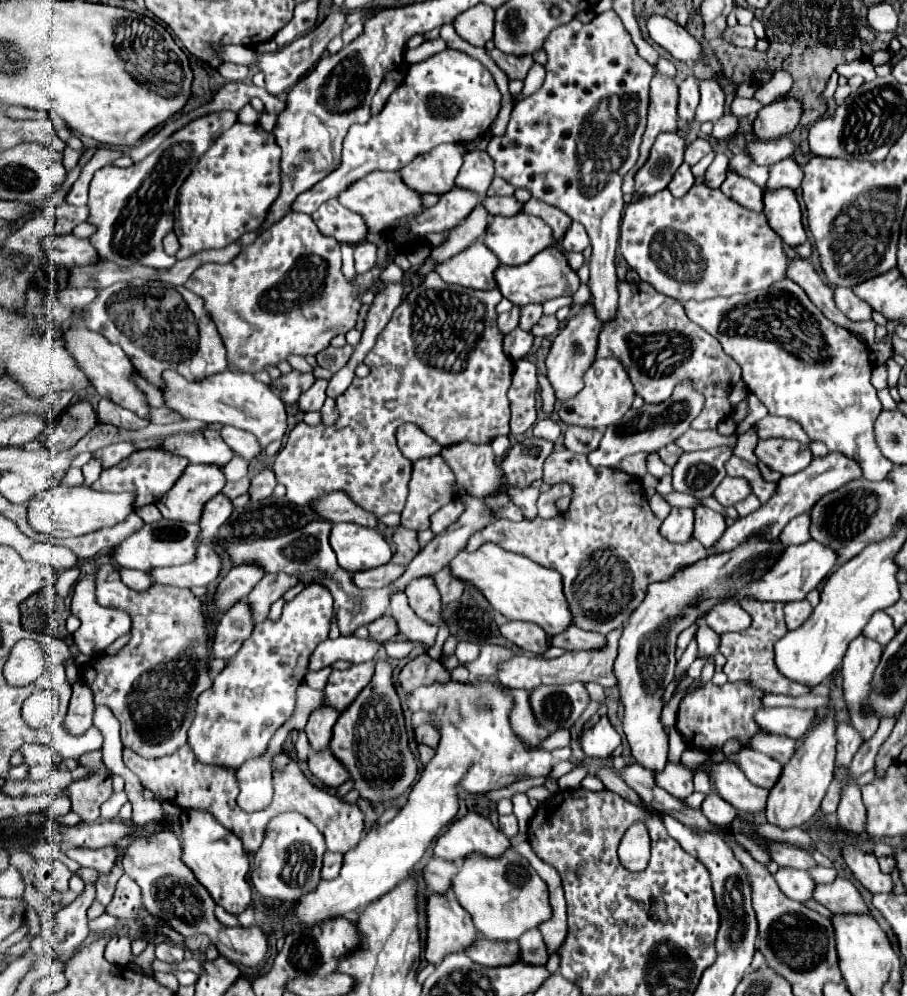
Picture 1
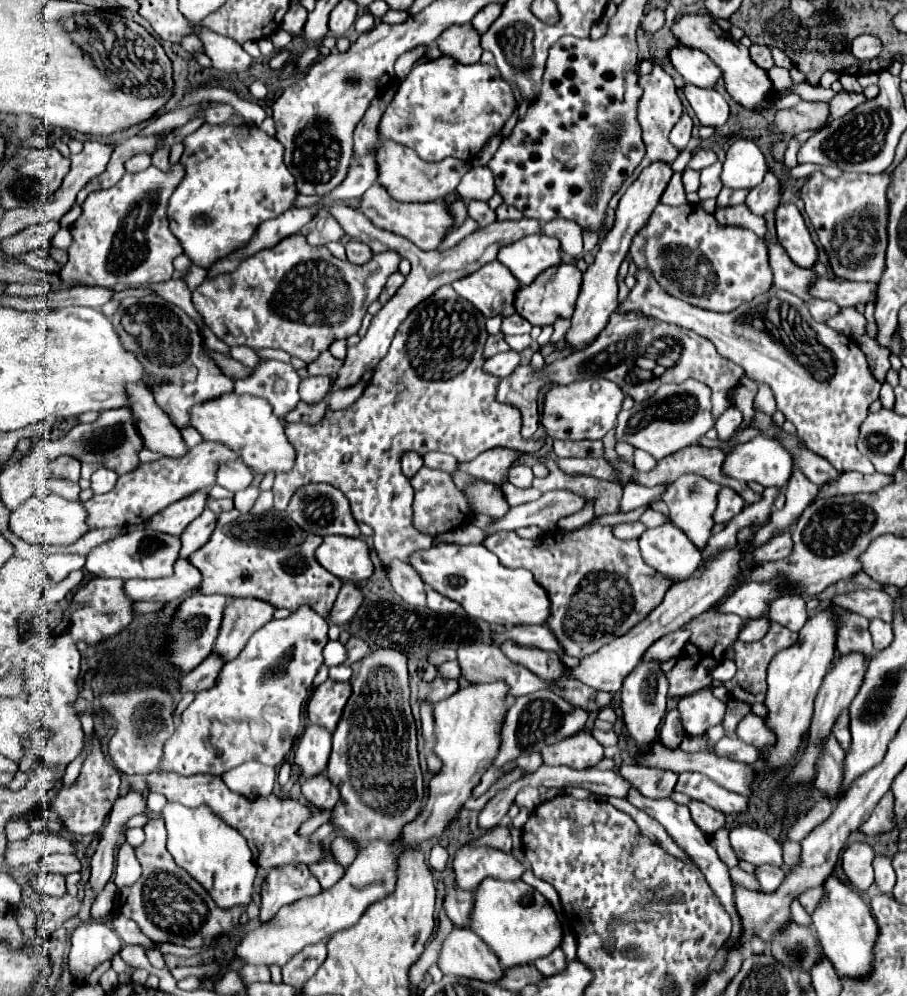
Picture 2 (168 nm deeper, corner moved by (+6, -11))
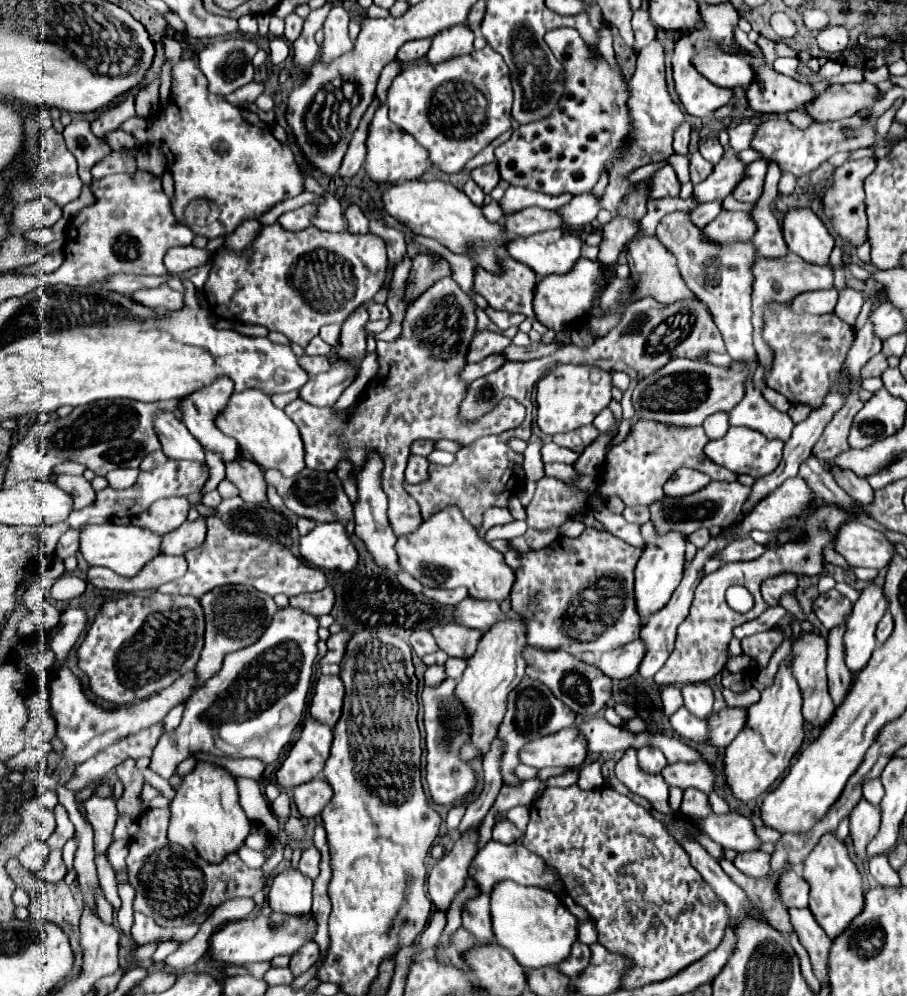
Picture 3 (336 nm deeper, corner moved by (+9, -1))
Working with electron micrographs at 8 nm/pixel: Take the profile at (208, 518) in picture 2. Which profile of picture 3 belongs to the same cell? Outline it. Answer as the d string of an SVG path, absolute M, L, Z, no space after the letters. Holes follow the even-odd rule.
M200 516L196 522L184 522L174 532L162 536L162 554L176 554L182 556L184 552L198 548L206 538L206 522Z

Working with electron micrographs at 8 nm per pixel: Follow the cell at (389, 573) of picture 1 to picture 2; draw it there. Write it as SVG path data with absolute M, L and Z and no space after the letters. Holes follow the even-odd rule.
M345 582L337 600L335 600L335 606L333 606L333 612L331 612L331 622L333 624L345 624L349 622L357 610L361 608L361 604L365 602L365 596L359 588L357 582Z

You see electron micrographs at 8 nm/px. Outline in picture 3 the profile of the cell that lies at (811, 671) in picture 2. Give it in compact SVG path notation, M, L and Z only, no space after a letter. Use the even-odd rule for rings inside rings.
M788 658L780 664L774 684L762 692L760 702L748 708L748 720L744 728L726 748L724 754L726 784L730 786L732 796L742 802L754 800L760 794L764 794L776 782L776 778L780 778L784 770L790 766L792 756L798 752L804 740L802 694L788 664L790 664Z

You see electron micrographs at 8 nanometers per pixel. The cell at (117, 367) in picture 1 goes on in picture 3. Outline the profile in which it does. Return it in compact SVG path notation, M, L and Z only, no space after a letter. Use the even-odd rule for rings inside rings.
M158 412L156 414L156 432L162 444L162 452L172 460L192 460L206 466L204 450L200 442L178 422L172 412Z

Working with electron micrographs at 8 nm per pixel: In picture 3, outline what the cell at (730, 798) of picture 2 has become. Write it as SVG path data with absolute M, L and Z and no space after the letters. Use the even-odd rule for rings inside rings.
M698 760L696 764L684 764L684 762L668 764L662 772L662 778L666 780L668 786L676 786L682 790L694 786L710 794L714 788L714 774L704 760Z

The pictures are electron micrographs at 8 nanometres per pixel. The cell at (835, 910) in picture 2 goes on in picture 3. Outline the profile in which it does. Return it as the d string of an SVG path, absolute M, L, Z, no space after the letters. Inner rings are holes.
M828 832L818 840L814 852L804 860L802 878L810 884L810 910L814 912L816 922L830 938L836 938L864 908L864 888L860 872L850 860L844 840L840 840L836 832Z

